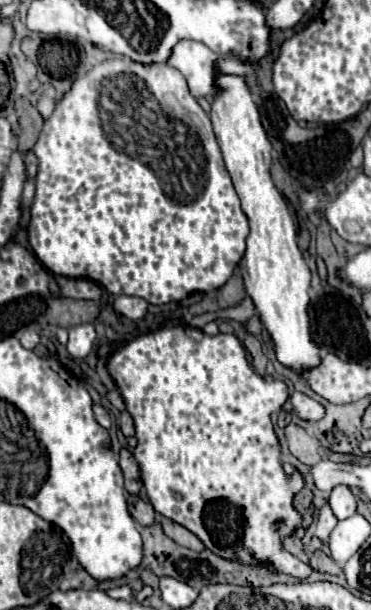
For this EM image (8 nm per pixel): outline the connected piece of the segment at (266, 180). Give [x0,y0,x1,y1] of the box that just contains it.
[211,75,321,375]

